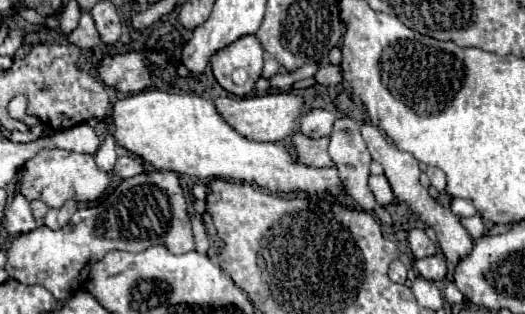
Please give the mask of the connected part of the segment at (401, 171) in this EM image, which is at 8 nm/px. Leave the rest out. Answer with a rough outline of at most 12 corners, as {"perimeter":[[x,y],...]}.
{"perimeter":[[346,92],[334,106],[354,122],[396,200],[434,228],[446,260],[470,254],[468,230],[420,186],[418,160],[400,152]]}

